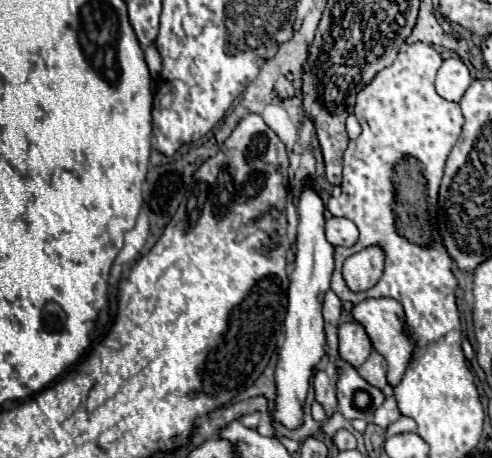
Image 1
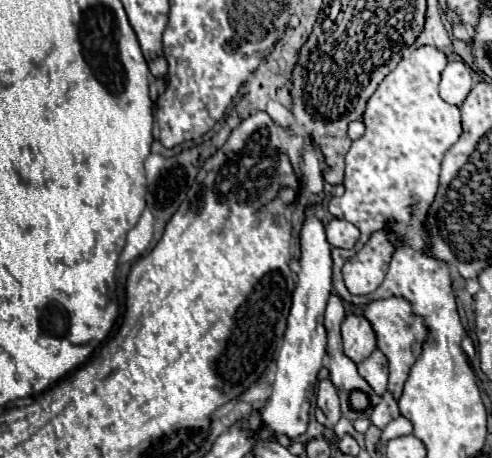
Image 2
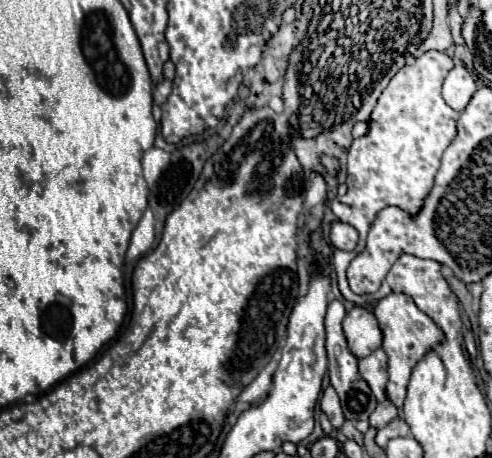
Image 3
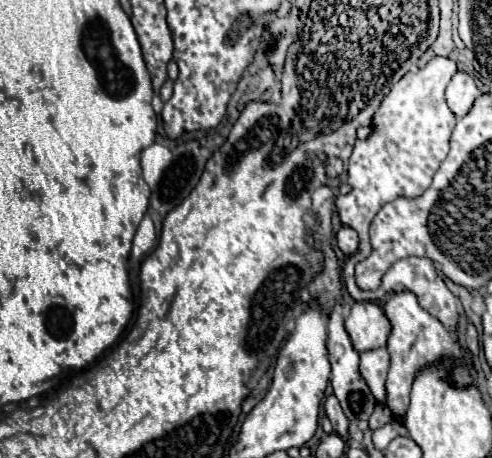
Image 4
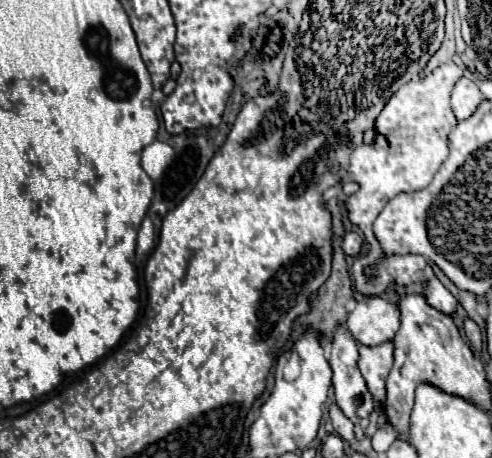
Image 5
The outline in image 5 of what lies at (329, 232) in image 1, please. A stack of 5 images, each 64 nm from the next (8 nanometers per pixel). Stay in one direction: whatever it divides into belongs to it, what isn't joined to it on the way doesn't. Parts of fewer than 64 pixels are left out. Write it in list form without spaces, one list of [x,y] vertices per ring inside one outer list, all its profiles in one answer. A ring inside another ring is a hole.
[[[348,232],[348,234],[344,236],[342,248],[344,248],[344,252],[346,252],[350,258],[358,258],[358,256],[362,254],[362,242],[364,242],[364,238],[362,238],[360,234]]]

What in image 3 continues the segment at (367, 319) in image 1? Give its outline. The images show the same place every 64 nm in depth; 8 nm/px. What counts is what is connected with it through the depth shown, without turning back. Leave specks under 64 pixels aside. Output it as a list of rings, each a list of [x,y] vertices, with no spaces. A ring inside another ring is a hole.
[[[388,294],[386,298],[382,298],[376,304],[374,314],[376,314],[380,326],[384,328],[382,350],[388,354],[388,374],[390,374],[390,380],[388,380],[388,386],[386,386],[386,394],[388,394],[388,400],[398,410],[402,410],[412,368],[432,348],[436,348],[438,344],[444,342],[444,332],[440,332],[440,328],[434,324],[434,320],[428,314],[420,312],[420,308],[416,308],[414,300],[410,296],[404,296],[404,294]]]

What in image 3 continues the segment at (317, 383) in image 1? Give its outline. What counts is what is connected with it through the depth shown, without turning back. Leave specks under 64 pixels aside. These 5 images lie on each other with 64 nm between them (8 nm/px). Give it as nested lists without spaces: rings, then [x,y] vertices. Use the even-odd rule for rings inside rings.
[[[332,386],[324,390],[322,400],[320,400],[320,408],[322,408],[322,412],[330,418],[332,426],[334,426],[336,430],[340,430],[340,428],[342,428],[342,424],[344,424],[344,414],[342,414],[340,400],[338,400],[338,396],[336,396],[336,392],[334,392],[334,388],[332,388]]]

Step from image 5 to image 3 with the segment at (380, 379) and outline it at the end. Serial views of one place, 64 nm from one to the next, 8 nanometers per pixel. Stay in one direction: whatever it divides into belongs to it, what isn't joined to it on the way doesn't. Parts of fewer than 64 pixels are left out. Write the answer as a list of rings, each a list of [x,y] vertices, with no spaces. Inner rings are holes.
[[[380,348],[366,358],[360,358],[358,368],[360,368],[362,378],[368,382],[370,390],[374,392],[376,400],[384,402],[386,400],[386,382],[388,382],[388,356],[386,356],[386,352]]]

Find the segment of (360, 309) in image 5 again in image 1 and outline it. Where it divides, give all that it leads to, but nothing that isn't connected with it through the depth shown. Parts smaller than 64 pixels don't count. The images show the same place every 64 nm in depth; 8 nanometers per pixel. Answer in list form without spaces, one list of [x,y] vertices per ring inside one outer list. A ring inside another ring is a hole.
[[[346,322],[338,328],[338,338],[340,338],[340,356],[350,362],[354,368],[358,368],[372,352],[372,342],[368,340],[368,334],[364,332],[362,324],[356,322]]]

